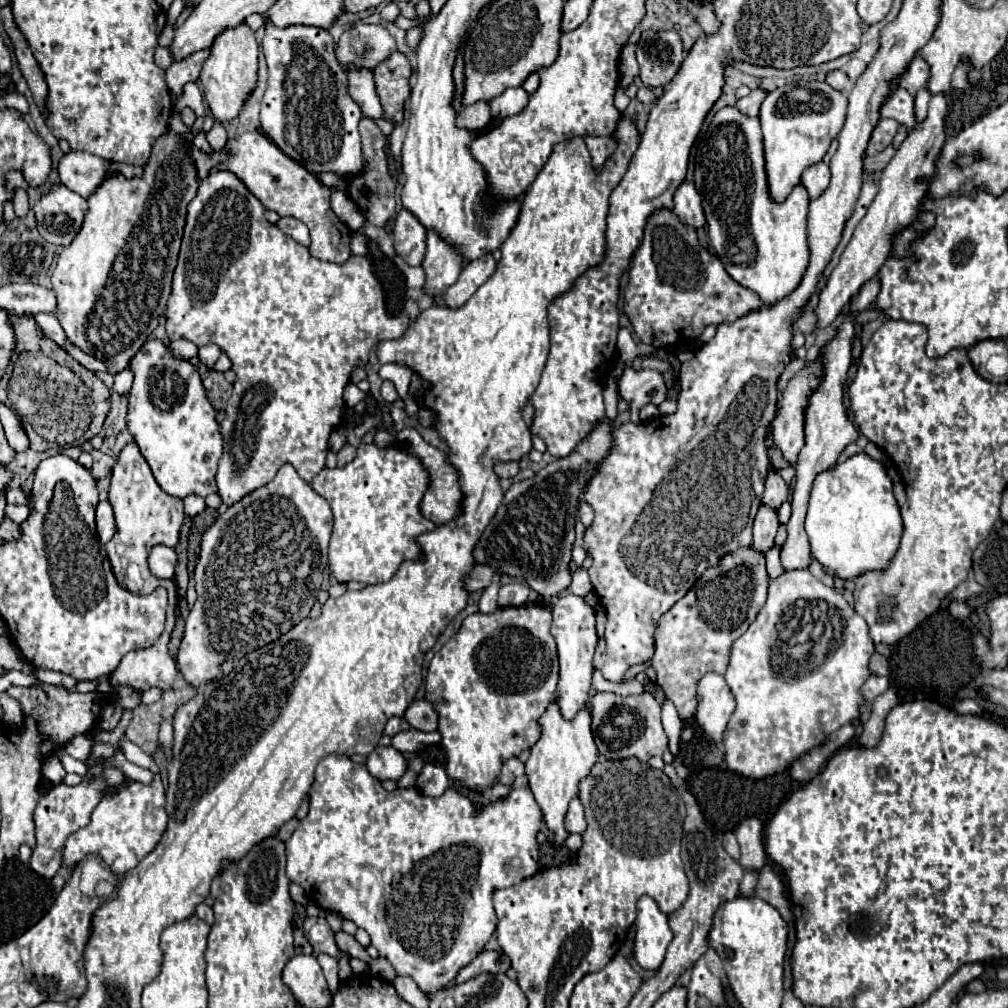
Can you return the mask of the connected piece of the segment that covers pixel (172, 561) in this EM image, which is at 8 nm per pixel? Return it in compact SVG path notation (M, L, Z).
M154 546L148 556L148 566L158 578L172 578L176 570L176 552L168 546Z

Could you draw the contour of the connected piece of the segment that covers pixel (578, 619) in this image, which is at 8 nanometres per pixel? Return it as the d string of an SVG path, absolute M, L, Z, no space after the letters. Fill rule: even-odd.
M564 594L552 606L552 636L558 644L558 658L560 658L560 682L558 682L558 704L564 718L572 718L584 704L588 704L590 696L590 680L592 680L592 658L594 648L598 642L596 636L596 612L582 596Z

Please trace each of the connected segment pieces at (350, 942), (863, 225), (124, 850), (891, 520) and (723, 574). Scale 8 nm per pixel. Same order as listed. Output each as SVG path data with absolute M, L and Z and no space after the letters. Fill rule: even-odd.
M338 932L338 934L336 934L336 944L338 944L340 950L350 952L354 958L358 958L358 960L362 960L362 962L366 962L366 964L372 962L370 956L366 954L366 948L362 948L362 946L356 942L354 936L350 936L350 934L346 934L346 932Z
M946 94L932 96L930 108L928 108L928 118L924 122L920 122L914 130L910 130L906 140L896 150L894 158L882 170L880 190L874 198L874 202L870 204L866 216L856 226L850 244L842 252L840 264L834 268L832 276L826 282L826 288L820 292L820 304L816 310L818 328L832 324L834 318L840 314L842 306L848 304L852 294L858 292L864 282L872 280L878 274L878 270L890 256L890 246L892 246L890 238L894 234L898 234L902 228L906 228L916 218L916 210L922 204L924 194L926 194L926 184L918 182L918 178L934 174L934 160L936 160L942 144L946 142L944 116L948 112L948 100L950 100L950 96L946 96Z
M126 736L120 740L120 746L126 754L128 760L134 764L148 768L154 772L152 784L140 784L140 782L128 782L126 786L120 786L114 794L108 794L100 806L94 808L88 826L76 830L74 834L68 836L64 844L64 854L62 854L62 864L68 868L76 868L76 864L86 858L88 854L100 856L114 874L126 874L128 870L136 868L138 862L154 850L154 846L160 842L166 824L168 824L168 814L164 810L164 786L160 778L160 770L152 756L142 752L140 746L130 742Z
M860 452L820 472L814 480L812 494L810 494L806 534L810 538L812 556L824 566L826 572L832 572L838 578L856 578L872 568L880 568L880 570L886 568L900 544L902 518L900 518L898 502L892 492L892 480L884 464L870 458L866 452Z
M738 548L726 554L714 568L706 568L694 588L660 618L656 654L650 664L658 674L656 684L676 704L680 718L694 716L698 704L696 686L704 672L726 672L732 642L748 630L758 610L766 604L768 580L764 554L754 548Z

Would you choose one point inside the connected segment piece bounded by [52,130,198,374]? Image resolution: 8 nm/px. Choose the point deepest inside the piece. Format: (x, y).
(112, 283)

